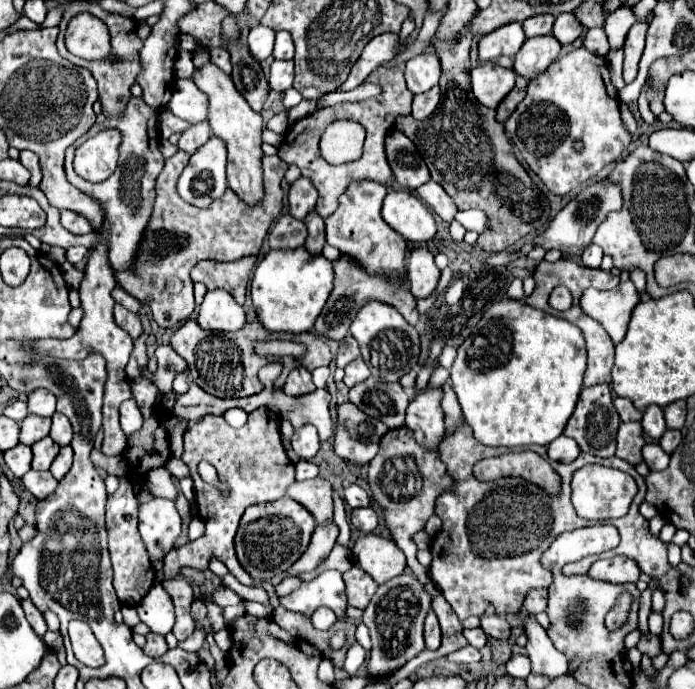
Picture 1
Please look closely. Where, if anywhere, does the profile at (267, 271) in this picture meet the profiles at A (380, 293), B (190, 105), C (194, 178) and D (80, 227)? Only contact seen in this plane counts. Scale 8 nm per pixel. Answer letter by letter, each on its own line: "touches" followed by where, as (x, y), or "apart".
A: touches (329, 293)
B: apart
C: apart
D: apart

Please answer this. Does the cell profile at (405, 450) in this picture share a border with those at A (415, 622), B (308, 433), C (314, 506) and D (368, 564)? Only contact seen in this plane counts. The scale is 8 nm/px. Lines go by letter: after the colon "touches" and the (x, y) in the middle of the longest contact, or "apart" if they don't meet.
A: touches (415, 576)
B: apart
C: apart
D: touches (401, 550)

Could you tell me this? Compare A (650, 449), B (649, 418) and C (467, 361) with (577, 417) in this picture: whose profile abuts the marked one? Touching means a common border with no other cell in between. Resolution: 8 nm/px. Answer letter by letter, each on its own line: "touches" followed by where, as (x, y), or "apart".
A: apart
B: apart
C: touches (573, 409)

